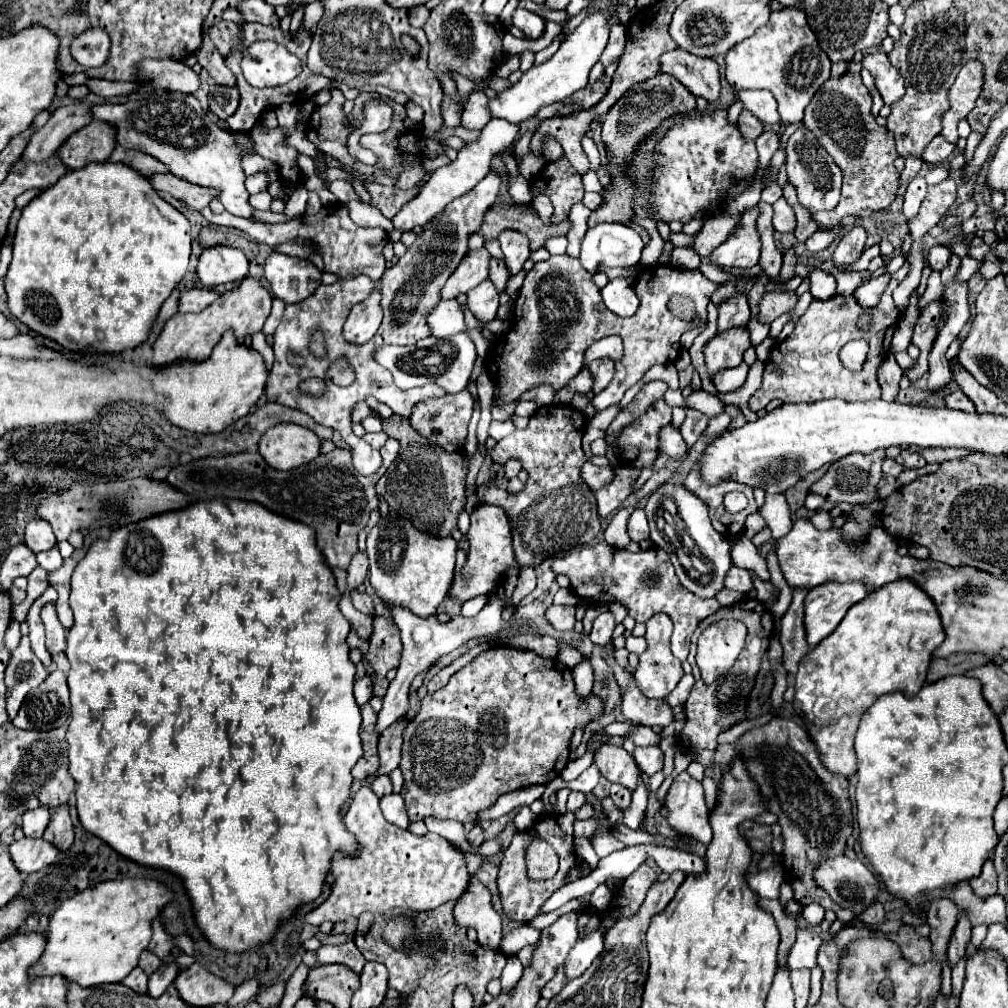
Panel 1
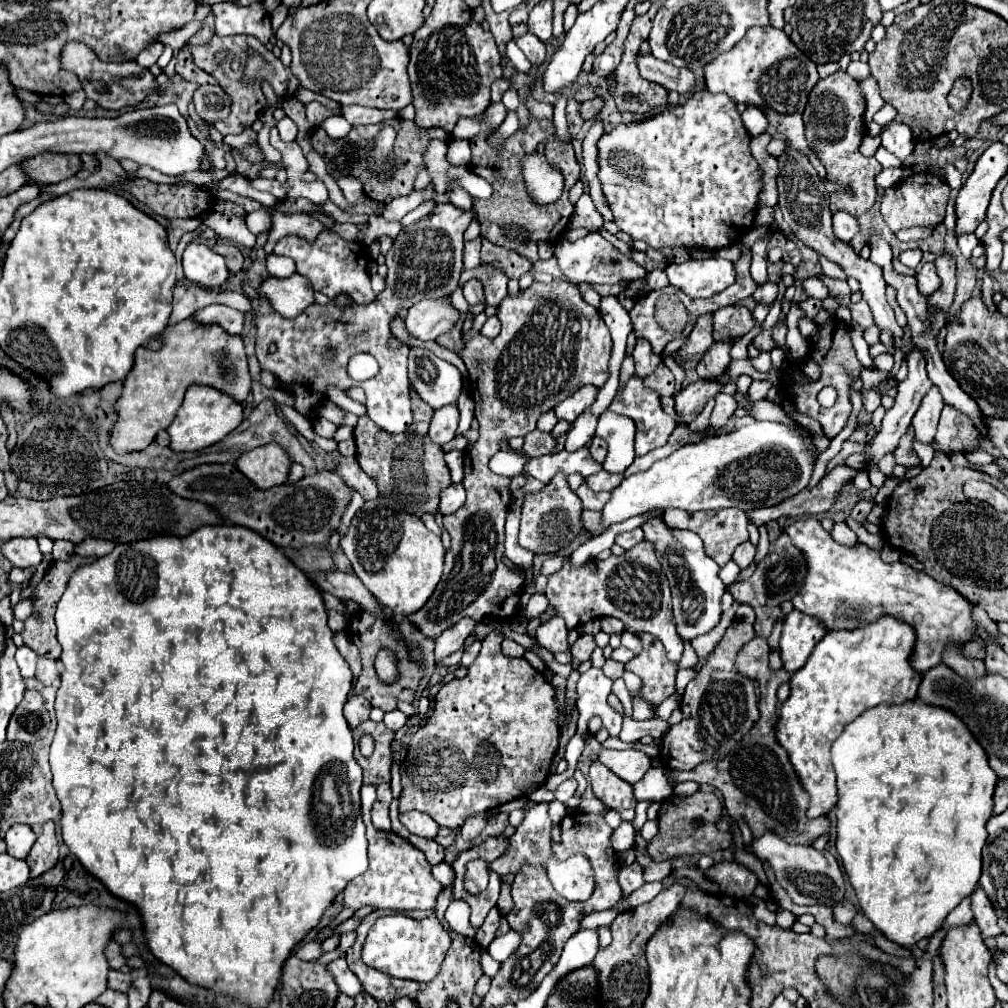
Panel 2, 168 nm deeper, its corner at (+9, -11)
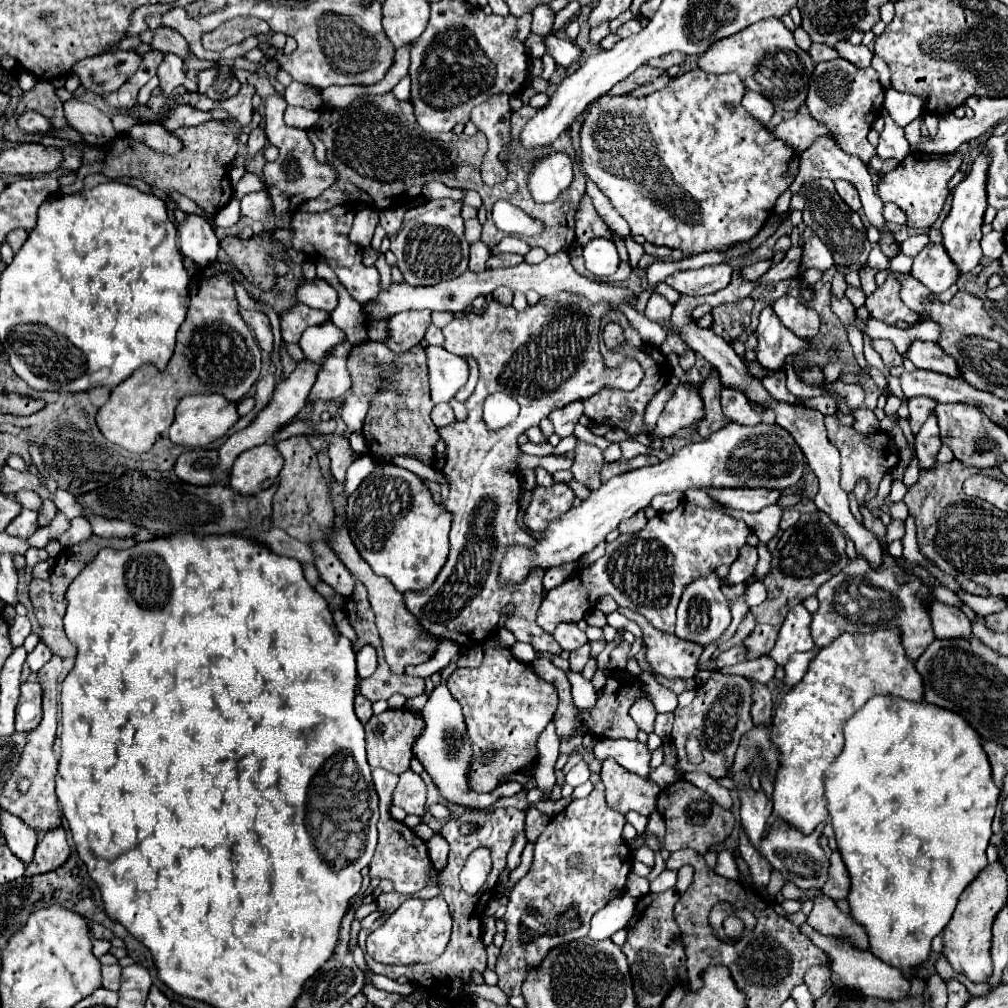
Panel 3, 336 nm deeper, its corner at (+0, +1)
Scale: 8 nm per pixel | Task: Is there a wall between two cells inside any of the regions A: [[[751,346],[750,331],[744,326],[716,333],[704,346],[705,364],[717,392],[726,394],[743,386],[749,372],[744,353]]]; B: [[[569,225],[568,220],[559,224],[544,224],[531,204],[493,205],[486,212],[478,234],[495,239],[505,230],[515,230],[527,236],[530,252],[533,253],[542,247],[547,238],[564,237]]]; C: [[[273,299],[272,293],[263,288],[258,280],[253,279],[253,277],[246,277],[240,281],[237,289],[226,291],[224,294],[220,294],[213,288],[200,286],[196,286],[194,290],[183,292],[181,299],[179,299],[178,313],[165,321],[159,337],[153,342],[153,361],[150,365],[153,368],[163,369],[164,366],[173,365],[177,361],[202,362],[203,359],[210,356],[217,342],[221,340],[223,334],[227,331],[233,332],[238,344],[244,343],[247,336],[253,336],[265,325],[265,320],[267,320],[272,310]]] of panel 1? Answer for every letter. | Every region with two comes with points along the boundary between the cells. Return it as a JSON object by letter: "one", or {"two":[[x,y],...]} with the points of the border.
{"A":{"two":[[743,361],[735,367],[721,369],[712,379]]},"B":"one","C":{"two":[[221,295],[200,311],[178,313]]}}

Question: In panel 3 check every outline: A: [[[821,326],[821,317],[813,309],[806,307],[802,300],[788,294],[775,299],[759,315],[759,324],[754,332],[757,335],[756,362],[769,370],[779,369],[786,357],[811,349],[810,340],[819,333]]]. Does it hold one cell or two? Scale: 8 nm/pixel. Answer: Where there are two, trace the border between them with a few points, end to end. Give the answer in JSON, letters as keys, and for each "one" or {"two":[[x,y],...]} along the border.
{"A":{"two":[[770,305],[770,308],[778,318],[791,331],[801,338],[809,340]]}}

